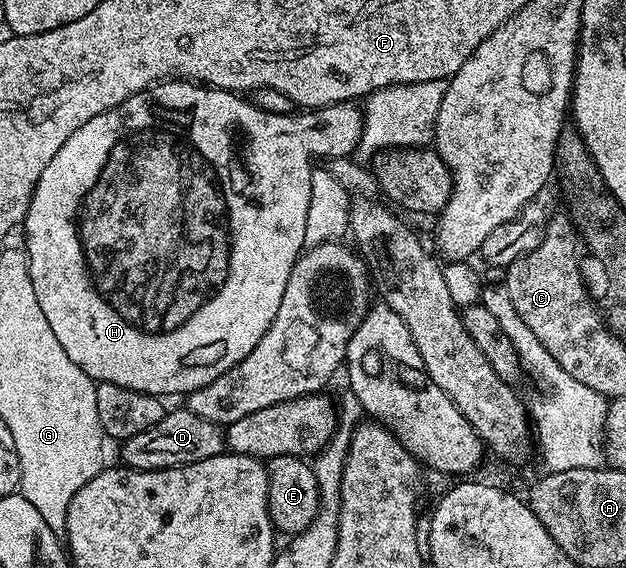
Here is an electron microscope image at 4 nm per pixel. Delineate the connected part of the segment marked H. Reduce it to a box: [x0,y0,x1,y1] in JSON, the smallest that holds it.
[23,79,364,399]

